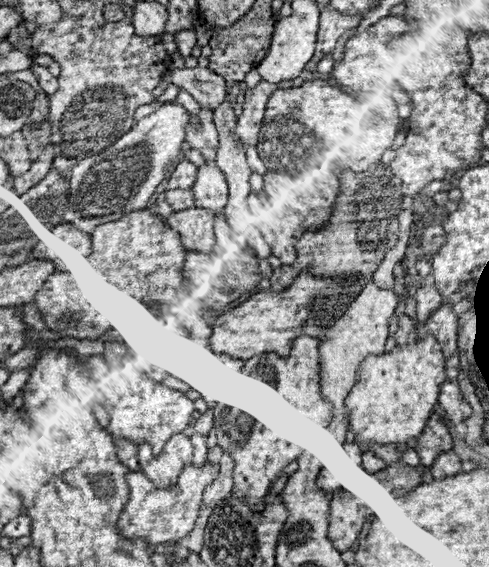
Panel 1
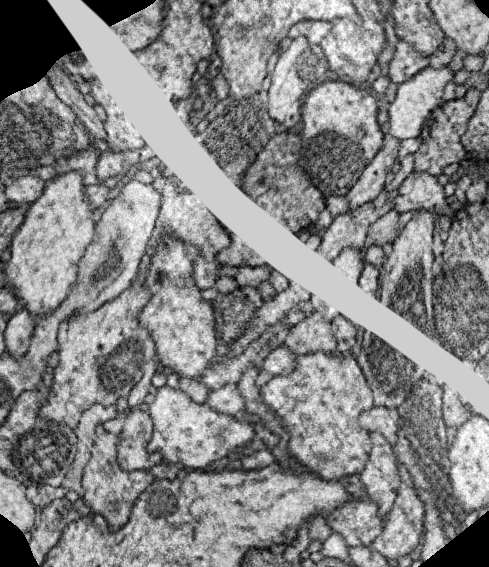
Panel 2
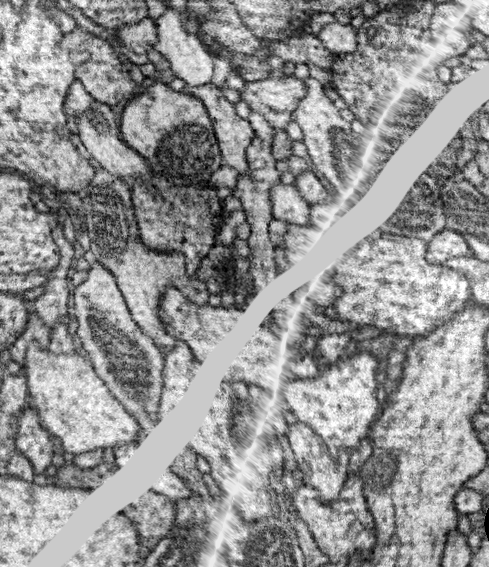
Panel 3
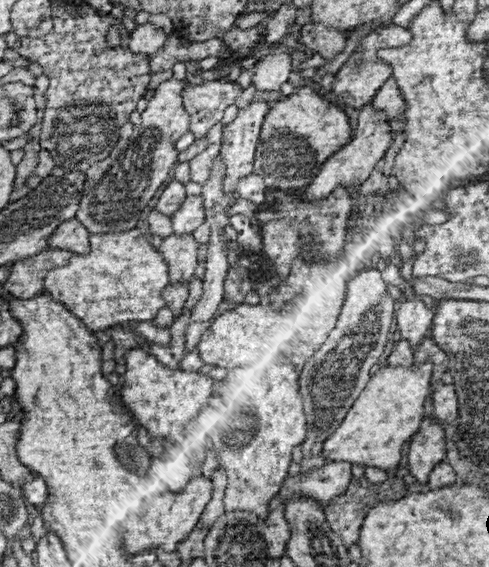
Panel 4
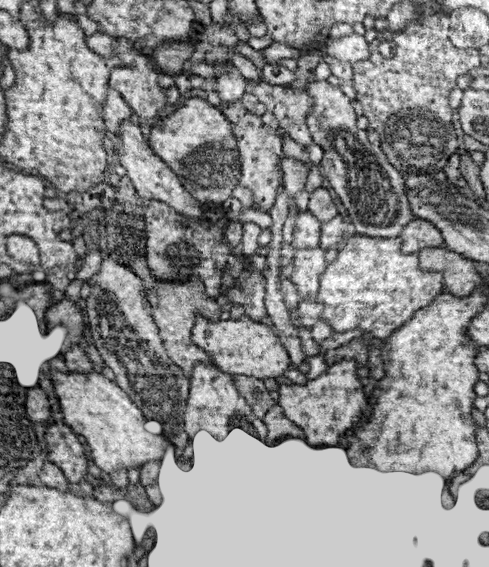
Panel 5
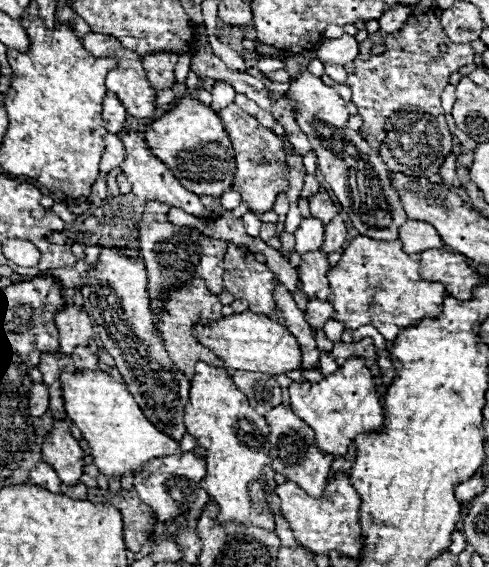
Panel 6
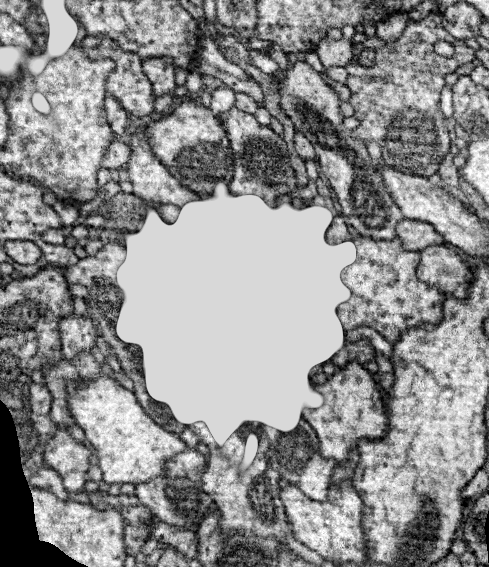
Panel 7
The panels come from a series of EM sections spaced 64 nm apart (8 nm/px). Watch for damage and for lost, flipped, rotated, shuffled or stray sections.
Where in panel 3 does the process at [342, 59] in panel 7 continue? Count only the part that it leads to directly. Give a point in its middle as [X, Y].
[339, 39]

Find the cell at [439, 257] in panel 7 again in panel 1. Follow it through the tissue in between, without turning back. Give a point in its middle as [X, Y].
[17, 286]

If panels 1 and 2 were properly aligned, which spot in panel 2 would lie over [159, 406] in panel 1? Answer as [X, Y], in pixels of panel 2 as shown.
[183, 415]

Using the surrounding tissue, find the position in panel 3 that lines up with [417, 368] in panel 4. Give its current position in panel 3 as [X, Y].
[44, 359]

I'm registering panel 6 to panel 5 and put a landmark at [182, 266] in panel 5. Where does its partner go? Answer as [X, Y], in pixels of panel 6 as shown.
[181, 261]

